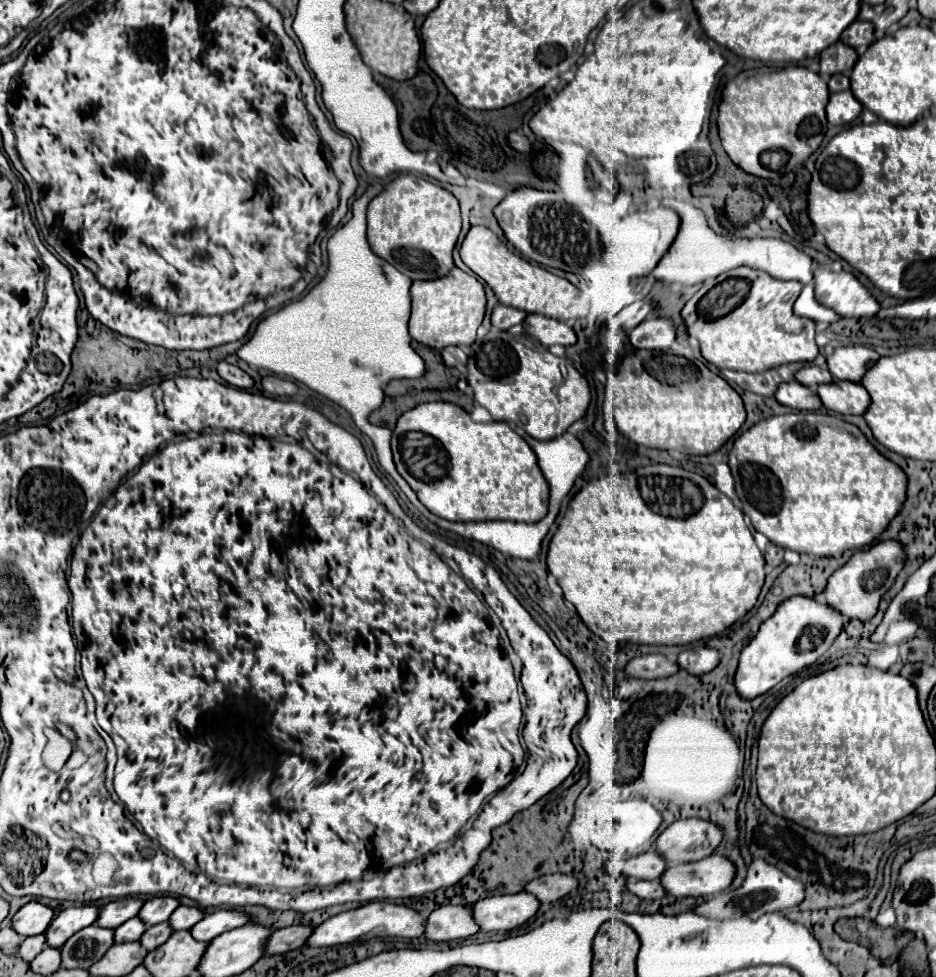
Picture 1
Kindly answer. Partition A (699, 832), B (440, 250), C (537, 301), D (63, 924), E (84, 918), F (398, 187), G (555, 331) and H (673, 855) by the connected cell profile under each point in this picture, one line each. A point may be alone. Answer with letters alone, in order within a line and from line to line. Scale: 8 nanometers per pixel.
A H
B F
C
D E
G

